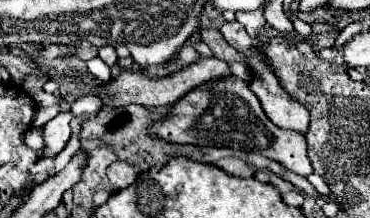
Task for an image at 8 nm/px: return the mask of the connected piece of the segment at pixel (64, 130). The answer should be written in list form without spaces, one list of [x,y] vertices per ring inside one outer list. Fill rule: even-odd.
[[[66,111],[66,113],[58,113],[52,121],[48,121],[44,125],[44,141],[46,141],[46,149],[42,151],[40,157],[48,157],[48,155],[56,155],[60,153],[70,135],[72,135],[72,129],[70,129],[70,121],[74,119],[72,111]]]

